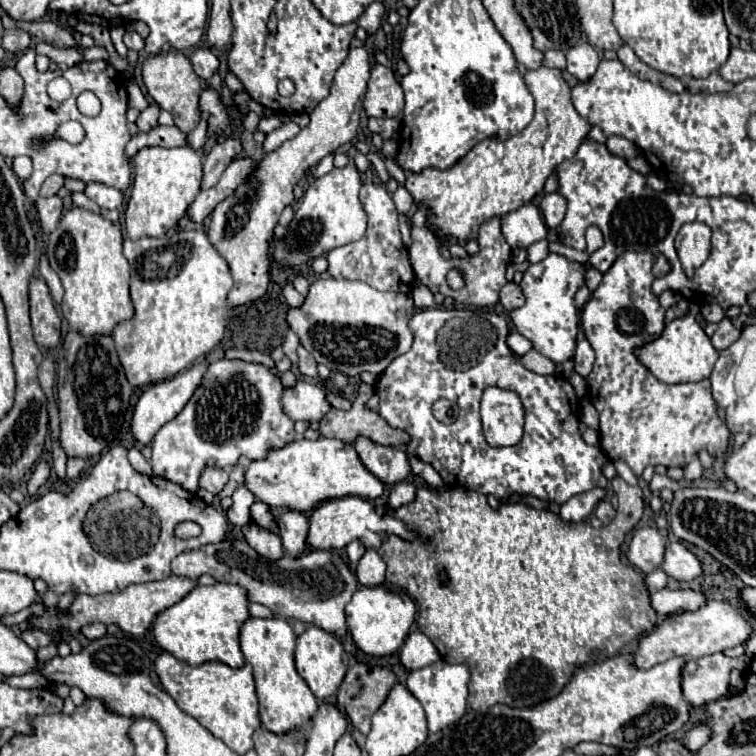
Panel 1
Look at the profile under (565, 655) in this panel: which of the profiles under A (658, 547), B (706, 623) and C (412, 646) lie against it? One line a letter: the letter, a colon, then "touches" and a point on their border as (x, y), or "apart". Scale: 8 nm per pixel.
A: touches (634, 566)
B: touches (650, 630)
C: touches (430, 641)

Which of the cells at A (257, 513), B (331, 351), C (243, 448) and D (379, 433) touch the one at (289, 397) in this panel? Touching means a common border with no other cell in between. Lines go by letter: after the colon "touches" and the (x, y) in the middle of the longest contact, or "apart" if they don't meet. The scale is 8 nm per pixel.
A: apart
B: apart
C: touches (283, 406)
D: touches (325, 415)

